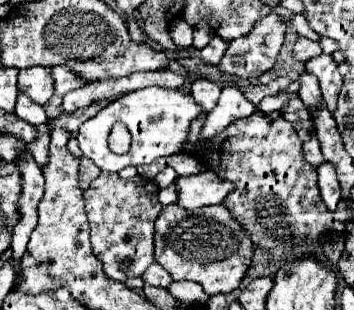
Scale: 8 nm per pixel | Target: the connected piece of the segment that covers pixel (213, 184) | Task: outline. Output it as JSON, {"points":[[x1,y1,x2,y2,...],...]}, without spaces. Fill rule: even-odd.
{"points":[[202,170,192,176,178,176,174,186,178,192,178,206,182,206,186,210,220,204,232,188,230,182,220,180,210,170]]}

